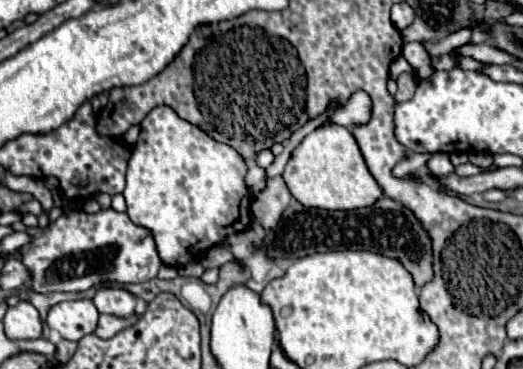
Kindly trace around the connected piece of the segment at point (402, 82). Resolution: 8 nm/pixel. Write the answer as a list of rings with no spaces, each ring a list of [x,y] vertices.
[[[401,73],[397,79],[397,93],[395,93],[395,101],[407,101],[411,99],[411,95],[415,93],[417,87],[417,75],[415,73]]]

